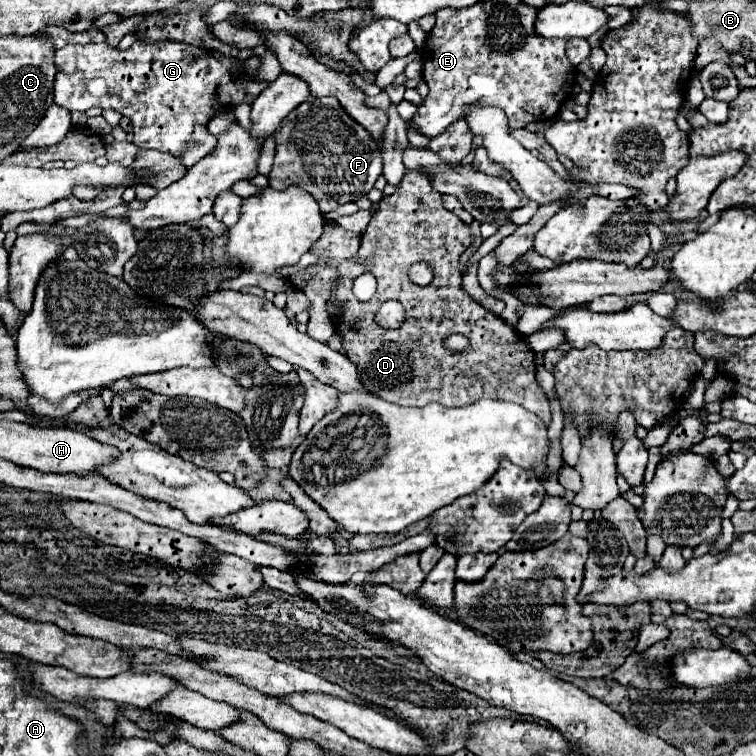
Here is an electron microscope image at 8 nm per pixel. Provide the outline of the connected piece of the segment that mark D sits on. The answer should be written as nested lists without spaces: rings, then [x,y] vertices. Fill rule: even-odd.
[[[408,171],[400,187],[396,189],[396,193],[380,201],[380,209],[372,215],[372,221],[362,235],[358,257],[366,257],[366,263],[358,265],[354,261],[344,261],[340,265],[340,279],[332,295],[338,297],[340,301],[342,317],[336,321],[336,331],[344,339],[346,357],[358,365],[362,373],[360,379],[364,387],[368,389],[368,393],[378,395],[390,403],[408,405],[408,407],[424,407],[436,401],[448,407],[462,407],[462,405],[474,403],[476,399],[506,399],[536,413],[544,421],[544,425],[550,425],[552,411],[542,387],[536,381],[534,351],[498,315],[486,311],[462,289],[462,273],[458,271],[458,257],[470,247],[470,243],[472,243],[470,227],[462,223],[456,215],[452,215],[452,211],[446,211],[442,207],[442,195],[432,189],[424,173]],[[416,261],[428,261],[434,267],[434,281],[428,287],[418,287],[408,279],[408,269]],[[370,269],[374,269],[378,289],[370,301],[360,303],[352,295],[350,285],[354,283],[358,275]],[[384,297],[398,299],[406,307],[406,321],[398,329],[384,329],[374,321],[376,311],[382,305]],[[452,333],[460,333],[468,337],[470,345],[460,353],[446,349],[442,341]]]

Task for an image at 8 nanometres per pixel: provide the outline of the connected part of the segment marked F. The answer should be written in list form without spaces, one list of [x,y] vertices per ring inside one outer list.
[[[312,97],[304,101],[280,123],[272,137],[276,139],[276,155],[272,171],[268,173],[270,187],[286,189],[296,185],[306,189],[318,201],[322,213],[364,197],[382,175],[378,143],[334,97]]]

